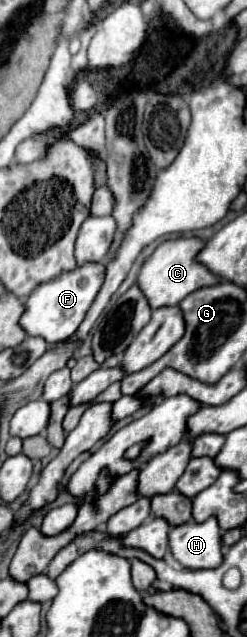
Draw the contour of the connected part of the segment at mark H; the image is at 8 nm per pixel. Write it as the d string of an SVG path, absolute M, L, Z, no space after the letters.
M214 516L204 522L190 520L170 530L170 550L186 568L218 568L224 560L222 548L222 532Z

